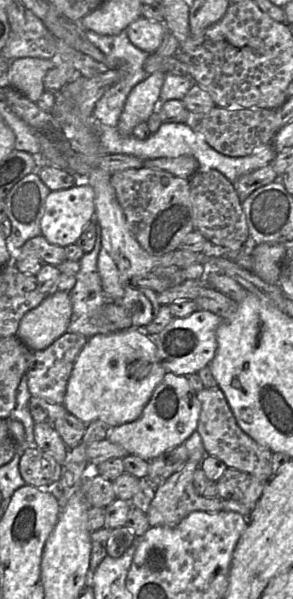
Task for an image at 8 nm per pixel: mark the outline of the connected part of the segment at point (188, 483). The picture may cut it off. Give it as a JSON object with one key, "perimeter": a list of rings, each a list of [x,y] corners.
{"perimeter":[[[188,458],[184,466],[172,474],[163,484],[158,486],[155,496],[146,512],[148,523],[154,526],[177,526],[186,516],[194,511],[216,513],[223,510],[223,500],[220,497],[206,498],[196,493],[193,486],[193,474],[200,467],[201,461],[194,461]]]}

